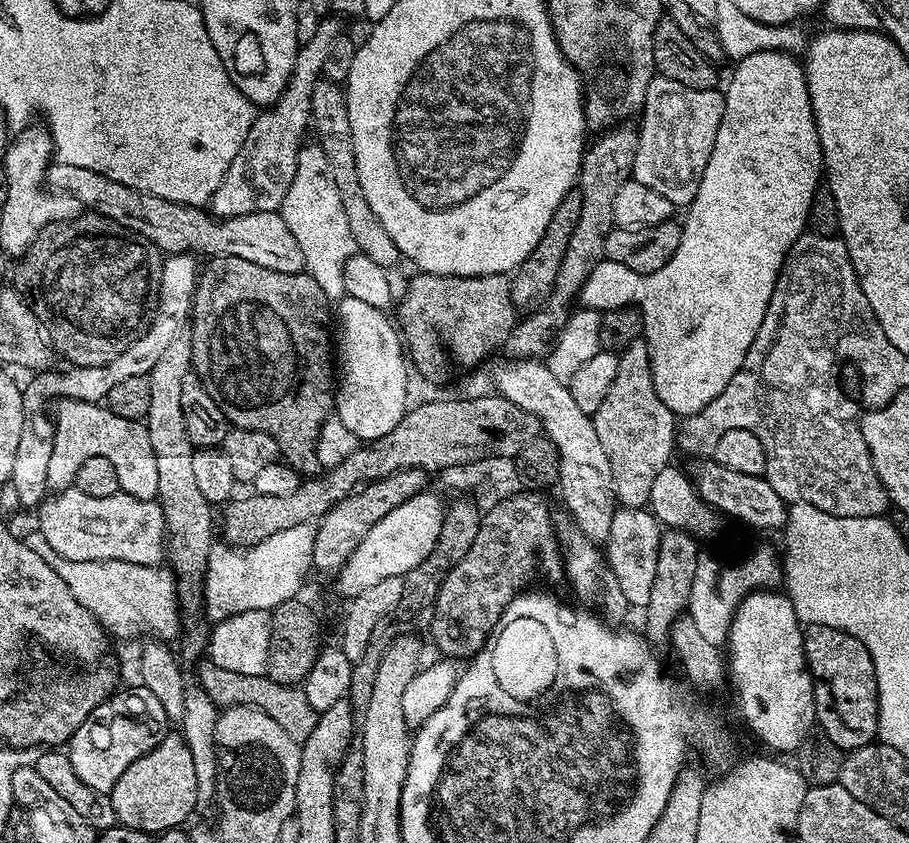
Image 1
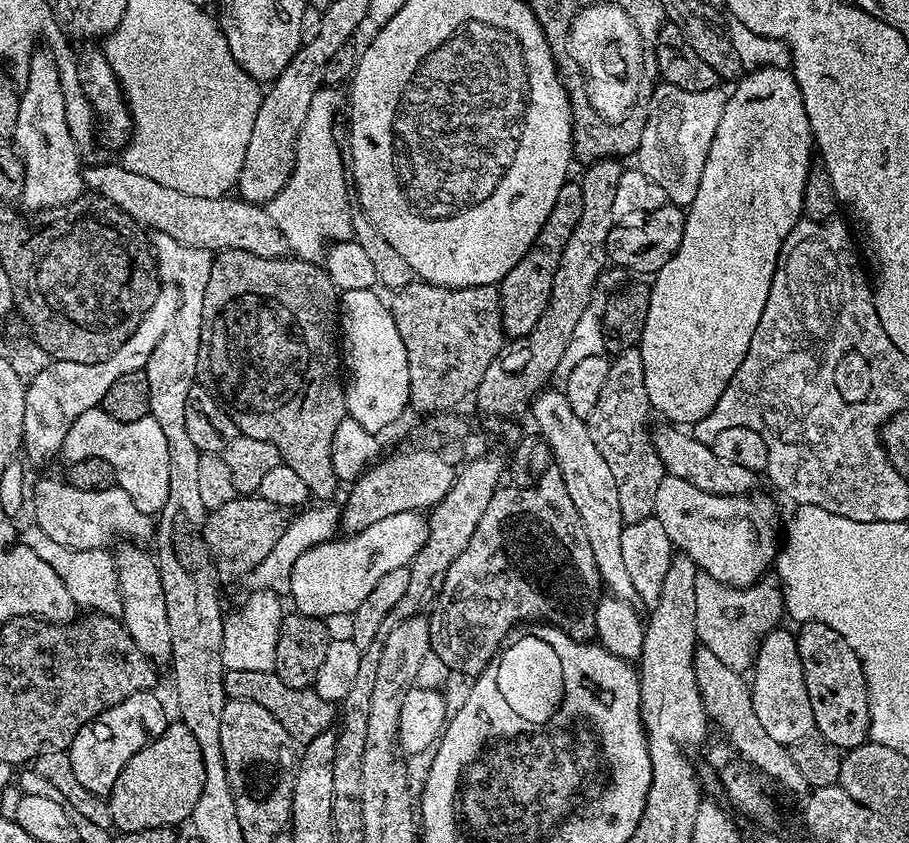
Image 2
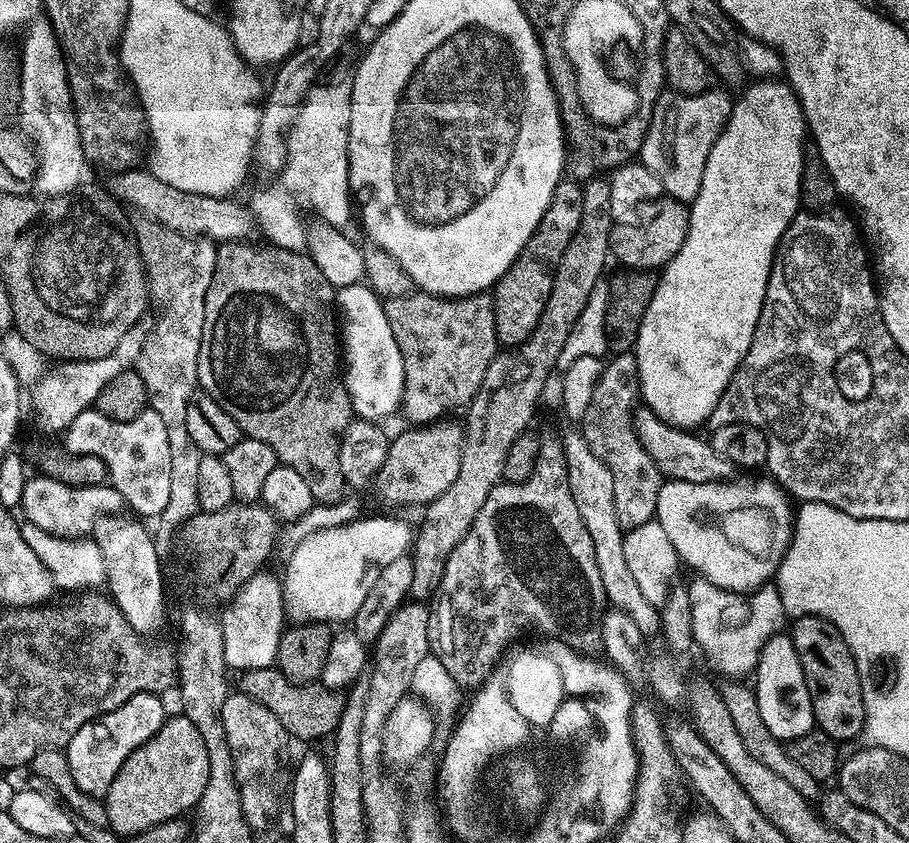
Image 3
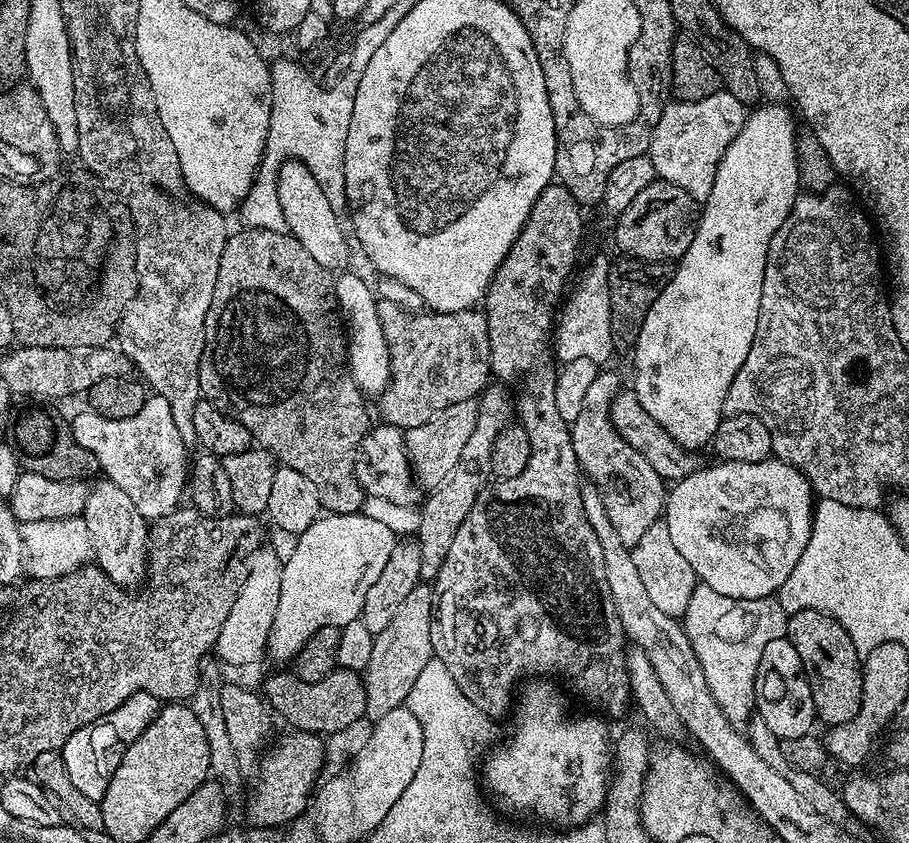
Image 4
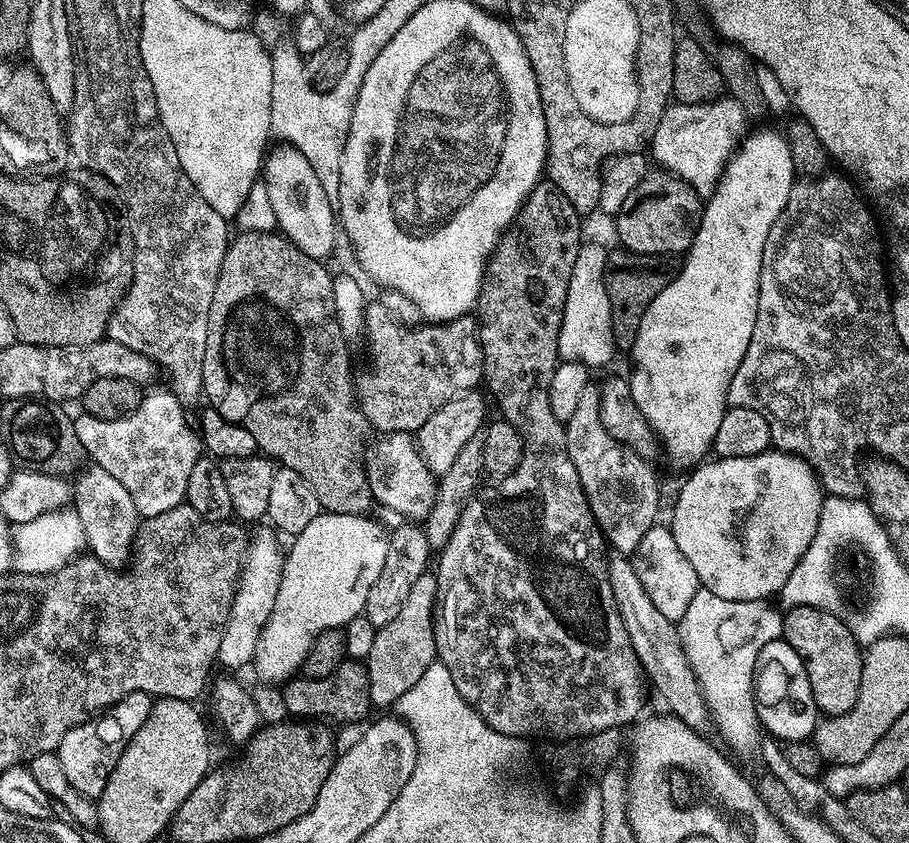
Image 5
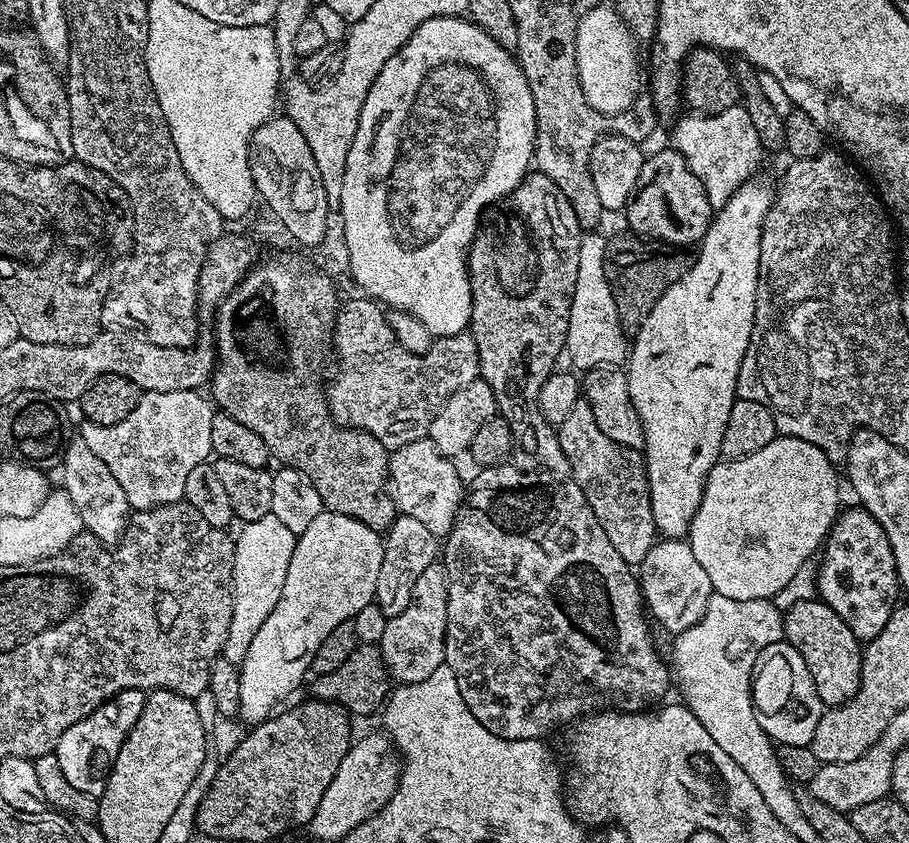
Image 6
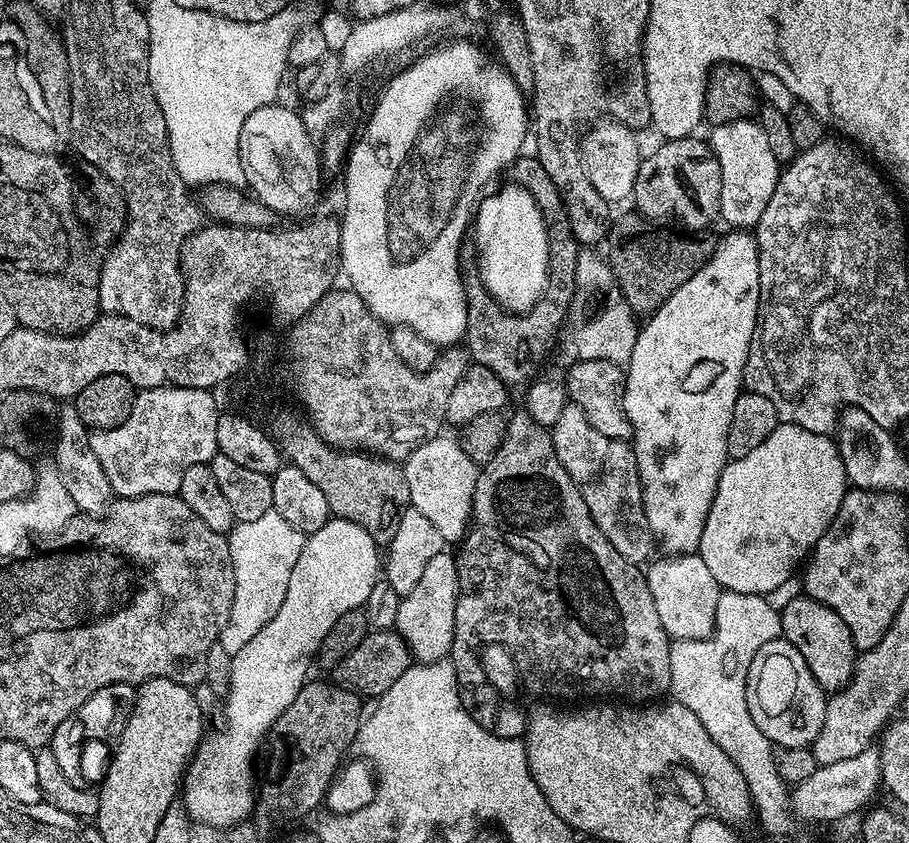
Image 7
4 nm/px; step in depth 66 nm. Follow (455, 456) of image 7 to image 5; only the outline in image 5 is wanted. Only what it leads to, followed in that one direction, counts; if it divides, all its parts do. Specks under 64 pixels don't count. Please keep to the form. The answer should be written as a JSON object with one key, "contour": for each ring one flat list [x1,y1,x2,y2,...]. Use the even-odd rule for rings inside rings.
{"contour":[[407,432,385,435,380,445,375,445,368,465,368,480,371,482,372,498,377,505,389,508,412,522,422,522,436,505,438,480,428,463,420,457,419,447]]}

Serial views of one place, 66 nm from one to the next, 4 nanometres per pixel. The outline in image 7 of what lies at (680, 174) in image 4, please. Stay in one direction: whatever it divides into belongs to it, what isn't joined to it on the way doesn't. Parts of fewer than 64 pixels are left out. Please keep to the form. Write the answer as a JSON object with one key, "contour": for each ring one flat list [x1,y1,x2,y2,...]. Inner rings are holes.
{"contour":[[755,119,717,124,711,131,710,147,722,180,719,215,722,220,724,216,725,222,733,229,755,229,758,218,762,218,762,210,766,210,766,202,770,202,770,194,774,194,780,180,781,161,774,158,774,150,770,150,770,142]]}

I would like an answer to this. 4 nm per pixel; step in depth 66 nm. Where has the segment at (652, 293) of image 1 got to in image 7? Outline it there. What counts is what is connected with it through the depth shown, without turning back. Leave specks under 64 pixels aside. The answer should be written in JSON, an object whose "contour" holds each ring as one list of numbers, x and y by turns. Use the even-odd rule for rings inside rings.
{"contour":[[728,230,724,237,716,240,716,249,712,257,704,263,702,270,690,278,690,282,682,282,670,298,651,313,643,321,637,331,634,342,634,354,626,365,624,377,624,409,626,418,632,427,631,445,638,462,638,474,642,482,642,502,646,510,646,522,652,531,655,547,669,557,686,556,695,553,700,547,702,530,706,524,706,514,710,514,710,506,714,502,714,494,718,490,718,478,730,457,728,455,728,431,730,430,730,414,734,414,734,402,740,397,744,383,744,367,750,350,750,338,754,334,754,326,758,318,758,302,760,301,760,287,758,286,758,250,756,238,748,230]]}

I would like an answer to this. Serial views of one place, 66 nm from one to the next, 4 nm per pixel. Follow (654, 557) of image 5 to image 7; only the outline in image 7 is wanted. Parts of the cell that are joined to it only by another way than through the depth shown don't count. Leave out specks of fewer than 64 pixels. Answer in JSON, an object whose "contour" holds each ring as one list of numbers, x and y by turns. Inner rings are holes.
{"contour":[[698,554,660,559,664,560,656,558,647,565,646,575,662,626,673,641,706,638,716,629,720,584]]}

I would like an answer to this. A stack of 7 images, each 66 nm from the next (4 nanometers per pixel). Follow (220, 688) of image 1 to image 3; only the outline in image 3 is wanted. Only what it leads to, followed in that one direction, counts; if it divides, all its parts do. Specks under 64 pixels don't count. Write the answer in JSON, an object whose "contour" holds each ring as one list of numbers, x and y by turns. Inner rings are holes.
{"contour":[[275,666,271,668,255,668,243,673,239,679,239,691,244,692,250,698,254,698,254,702,262,702,262,706,266,706,266,710,270,710,270,714,274,714,274,718,278,718,278,722,282,722,282,726,287,730,289,737,296,739,297,736,300,740,320,740,323,736,328,738,335,733,338,720,342,718,344,703,346,701,343,691,317,686,316,684,295,684,287,680,281,674,279,668]]}

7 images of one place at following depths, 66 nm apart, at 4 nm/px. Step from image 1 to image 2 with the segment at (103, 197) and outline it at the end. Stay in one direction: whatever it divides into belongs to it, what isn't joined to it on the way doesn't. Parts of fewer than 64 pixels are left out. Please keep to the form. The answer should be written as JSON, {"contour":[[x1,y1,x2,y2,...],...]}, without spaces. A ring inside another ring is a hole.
{"contour":[[123,163,100,164,97,168,83,169,85,185,95,194,112,197,124,203,160,202,158,219,164,233,170,234,178,242,191,248,207,248,209,250,246,250,250,254,258,254,262,258,278,258,289,255,290,249,286,238,274,226,267,211,261,205,250,204,239,198,198,198,190,194,182,194,178,190,170,190,170,186,162,186,162,182,154,182,142,174,134,174,125,168]]}

